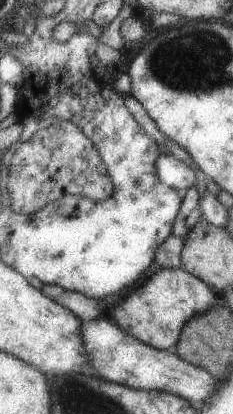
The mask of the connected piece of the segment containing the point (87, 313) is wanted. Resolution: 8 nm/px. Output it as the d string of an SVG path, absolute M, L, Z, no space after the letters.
M44 284L43 290L52 299L64 304L76 315L79 315L79 319L83 319L84 322L99 318L100 313L102 313L102 301L88 297L82 292L67 290L60 284Z

